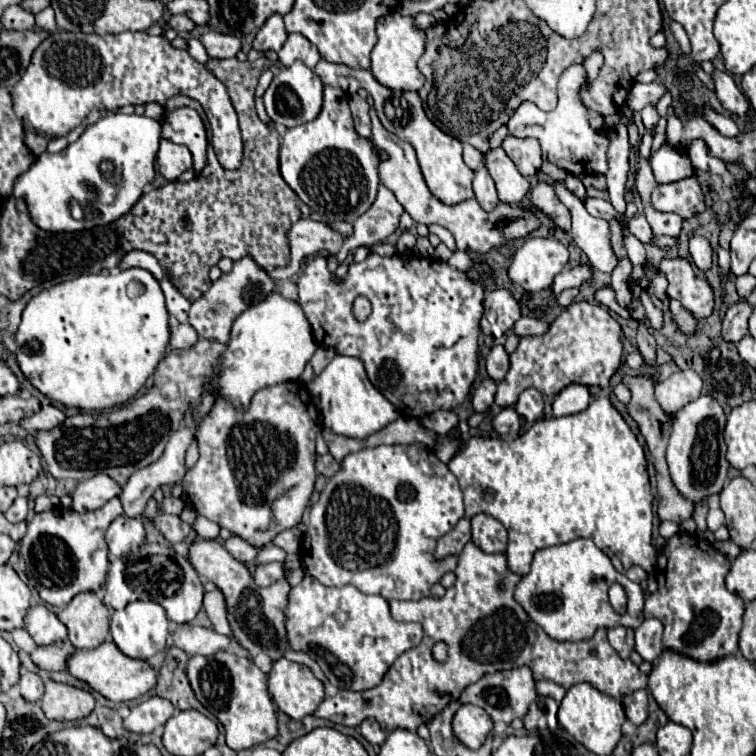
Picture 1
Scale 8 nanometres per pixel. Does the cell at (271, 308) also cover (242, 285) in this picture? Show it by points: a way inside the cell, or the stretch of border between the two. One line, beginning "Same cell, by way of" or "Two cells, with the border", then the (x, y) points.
Two cells, with the border (232, 328), (235, 320), (245, 310), (248, 310), (255, 304), (259, 304), (259, 302), (263, 302), (263, 300), (267, 299), (267, 296), (278, 293)

